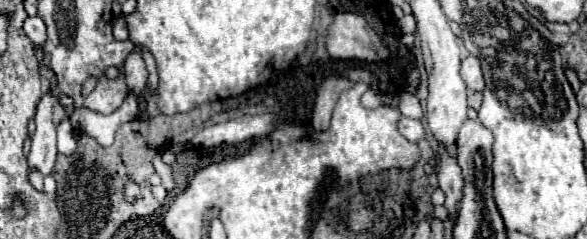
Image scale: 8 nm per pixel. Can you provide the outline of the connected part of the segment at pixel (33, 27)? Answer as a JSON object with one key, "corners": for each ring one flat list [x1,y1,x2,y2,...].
{"corners":[[29,16,29,18,23,22,23,30,25,30,25,36,27,36,35,46,43,46,43,44,45,44,45,38,47,38,45,22,43,22,39,16]]}

